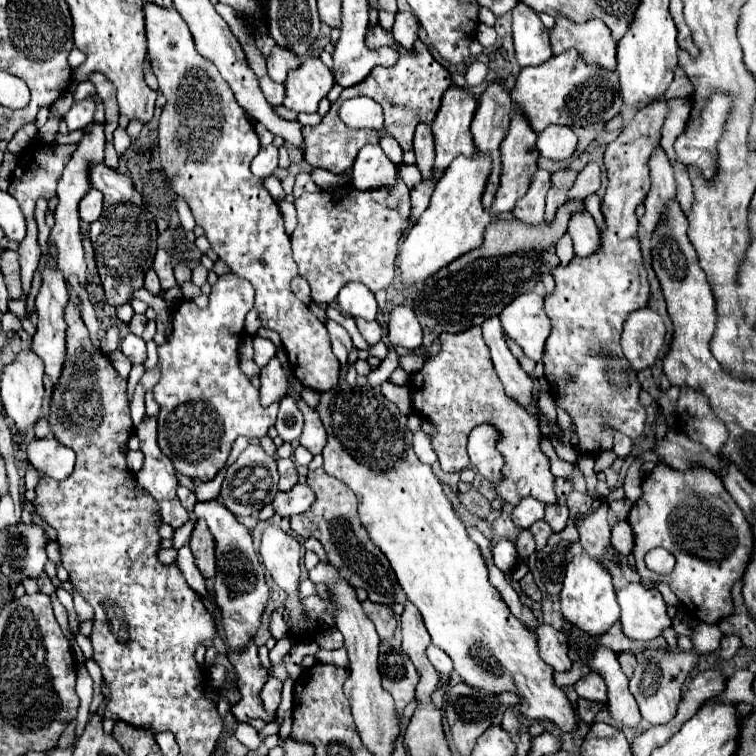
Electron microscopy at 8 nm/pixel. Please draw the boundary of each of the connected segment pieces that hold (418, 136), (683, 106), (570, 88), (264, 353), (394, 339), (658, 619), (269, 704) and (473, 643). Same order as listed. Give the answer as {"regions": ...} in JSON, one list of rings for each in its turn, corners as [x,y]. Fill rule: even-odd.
{"regions":[[[[430,125],[416,127],[414,153],[416,153],[416,167],[422,173],[422,181],[432,179],[434,175],[434,137],[432,137]]],[[[675,98],[668,100],[670,112],[662,127],[662,138],[660,144],[664,149],[669,161],[676,161],[674,142],[684,131],[684,124],[690,116],[691,103],[687,99]]],[[[568,49],[560,55],[550,57],[538,67],[524,67],[518,75],[516,87],[512,89],[512,101],[524,111],[532,129],[540,133],[548,125],[568,125],[568,127],[588,127],[594,123],[606,123],[620,113],[620,83],[616,73],[600,69],[598,65],[588,65],[576,49]],[[586,81],[586,95],[584,95]],[[570,95],[570,103],[568,103]]],[[[254,337],[254,363],[258,367],[264,367],[274,355],[276,355],[276,347],[272,341],[262,339],[262,337]]],[[[396,305],[390,311],[388,329],[388,339],[392,345],[400,345],[408,351],[414,351],[422,345],[422,327],[414,311],[406,305]]],[[[630,583],[616,595],[622,607],[622,629],[628,637],[656,639],[672,625],[660,591],[646,589],[642,583]]],[[[268,677],[264,689],[262,689],[262,701],[264,701],[264,709],[268,713],[276,713],[278,705],[280,705],[280,695],[282,695],[282,681],[276,677]]],[[[338,381],[338,385],[334,385],[330,391],[320,393],[316,413],[328,433],[328,443],[322,451],[324,471],[344,481],[358,497],[358,515],[364,529],[368,531],[374,545],[390,561],[406,597],[422,613],[432,643],[452,657],[456,673],[468,685],[488,693],[516,693],[520,699],[522,719],[546,719],[556,723],[558,729],[566,733],[576,731],[576,713],[566,693],[556,687],[554,669],[542,661],[534,631],[510,613],[498,589],[488,581],[488,567],[478,545],[470,541],[464,523],[454,513],[438,477],[432,473],[432,467],[420,463],[416,457],[412,449],[408,417],[380,393],[380,387],[348,385],[346,381]]]]}

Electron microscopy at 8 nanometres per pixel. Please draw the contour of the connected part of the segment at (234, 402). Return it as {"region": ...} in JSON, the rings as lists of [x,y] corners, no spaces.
{"region":[[[226,273],[212,287],[208,307],[200,309],[194,301],[180,301],[174,307],[174,331],[170,339],[158,347],[158,365],[162,369],[162,377],[152,389],[154,399],[160,405],[158,445],[164,451],[164,455],[172,461],[174,469],[186,477],[212,481],[216,473],[226,465],[236,437],[264,437],[276,421],[278,403],[262,407],[258,401],[258,389],[240,369],[238,343],[244,335],[244,317],[252,309],[252,305],[254,287],[246,279],[236,277],[234,273]]]}

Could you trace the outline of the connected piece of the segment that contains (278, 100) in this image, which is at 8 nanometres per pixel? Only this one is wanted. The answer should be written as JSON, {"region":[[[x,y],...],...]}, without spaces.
{"region":[[[264,77],[264,79],[260,79],[260,87],[270,105],[274,105],[274,107],[282,105],[282,101],[284,101],[284,85],[282,83],[274,83],[270,77]]]}

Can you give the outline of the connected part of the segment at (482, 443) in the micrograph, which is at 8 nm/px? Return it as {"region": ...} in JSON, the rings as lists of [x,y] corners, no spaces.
{"region":[[[480,425],[468,437],[468,455],[472,459],[472,467],[486,477],[492,485],[500,483],[504,457],[496,449],[496,441],[500,439],[500,431],[494,425]]]}

